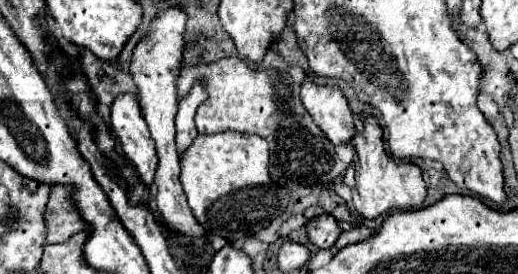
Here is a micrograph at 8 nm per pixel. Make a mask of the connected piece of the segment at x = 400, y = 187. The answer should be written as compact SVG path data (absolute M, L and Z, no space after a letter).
M367 118L363 122L365 130L355 136L351 146L355 148L355 188L353 188L353 204L359 214L365 218L377 218L389 210L411 210L423 206L427 198L427 184L421 176L419 166L415 164L395 164L391 156L385 154L383 148L383 132L375 118Z

